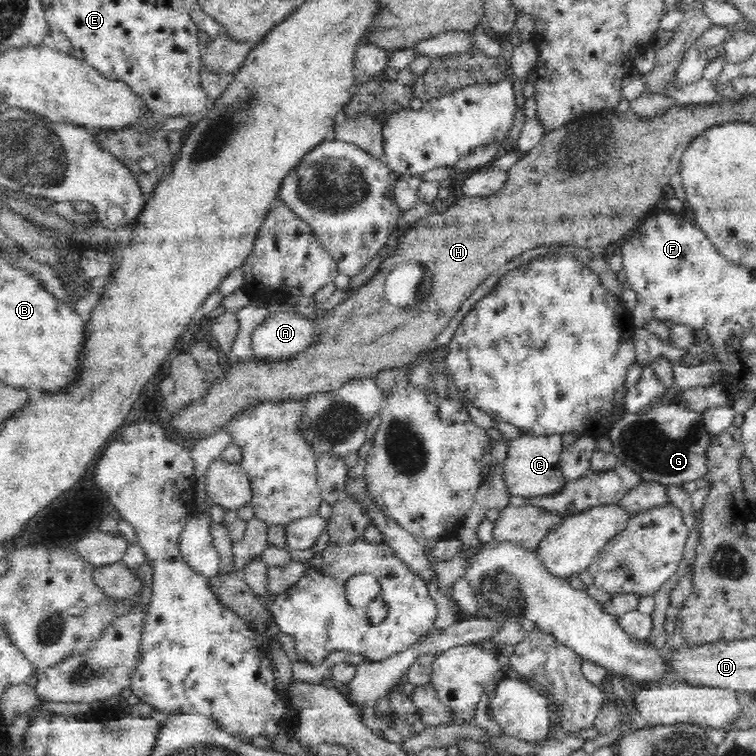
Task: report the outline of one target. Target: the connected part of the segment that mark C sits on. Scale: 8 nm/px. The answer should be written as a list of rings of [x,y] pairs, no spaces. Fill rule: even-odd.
[[[554,434],[546,437],[523,435],[514,438],[509,443],[507,457],[503,470],[506,486],[514,496],[523,496],[525,499],[548,496],[560,492],[568,480],[560,466],[560,457],[564,450],[562,435]]]

